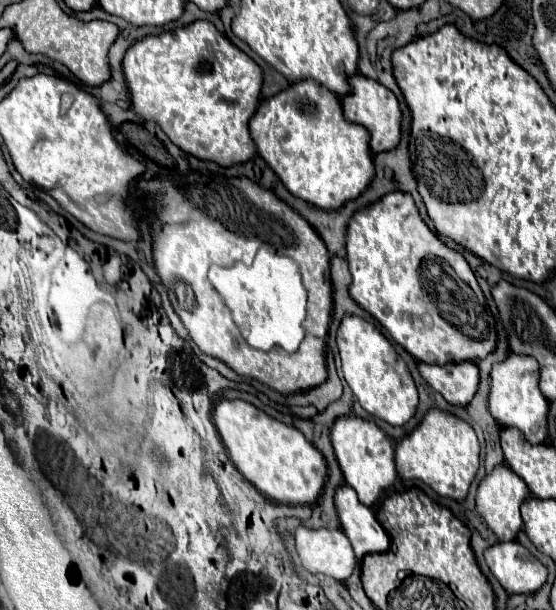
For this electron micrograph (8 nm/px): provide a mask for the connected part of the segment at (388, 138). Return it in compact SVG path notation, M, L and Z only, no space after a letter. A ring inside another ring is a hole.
M360 73L352 75L348 79L348 85L350 85L350 93L342 97L344 117L348 121L364 125L368 129L372 153L382 153L382 151L394 149L398 145L398 141L400 141L400 117L402 117L396 95L390 89L386 89L384 85L380 85L378 81L368 79L368 77L360 75Z

